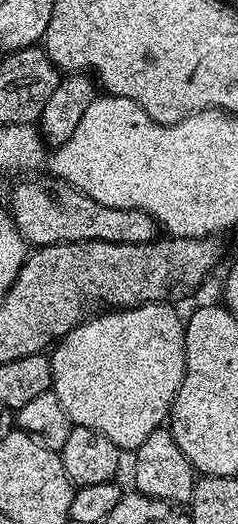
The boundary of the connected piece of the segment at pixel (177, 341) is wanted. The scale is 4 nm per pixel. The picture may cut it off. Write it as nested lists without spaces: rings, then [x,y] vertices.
[[[171,303],[138,304],[123,310],[108,310],[105,316],[85,319],[60,337],[51,349],[52,386],[58,402],[73,425],[106,434],[121,450],[135,450],[153,430],[169,419],[172,404],[184,377],[184,325]]]

